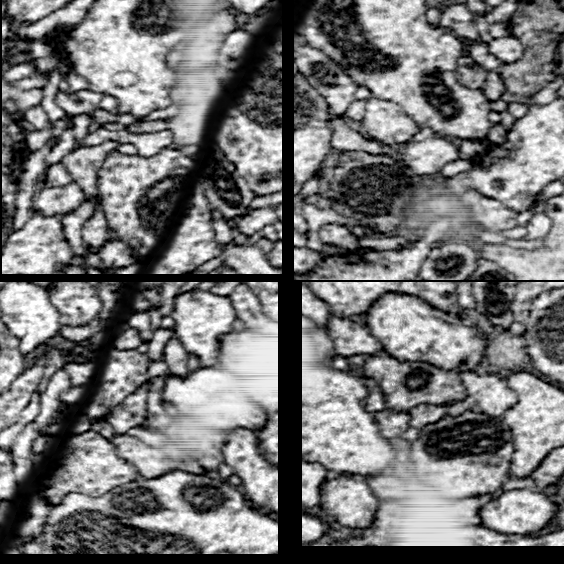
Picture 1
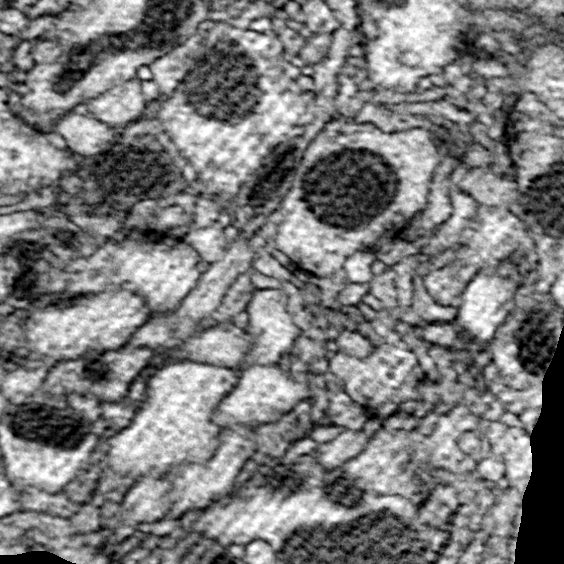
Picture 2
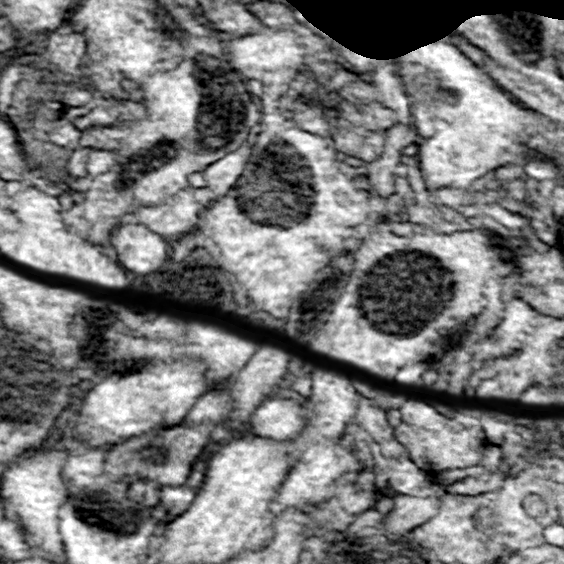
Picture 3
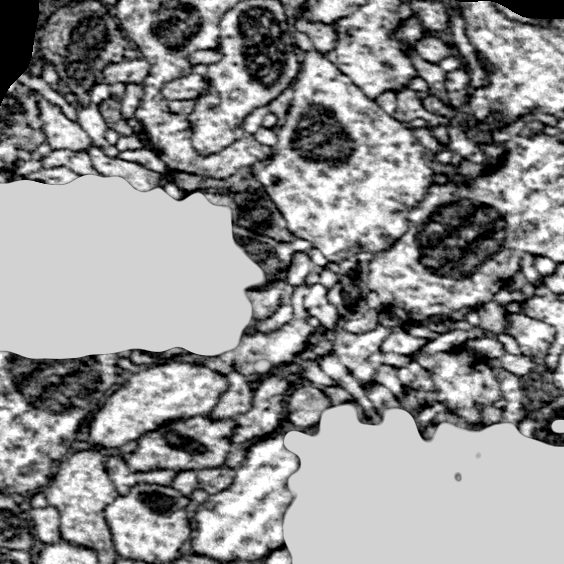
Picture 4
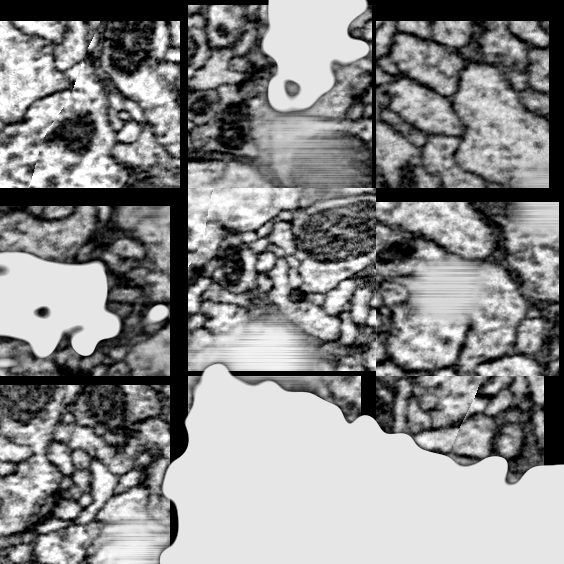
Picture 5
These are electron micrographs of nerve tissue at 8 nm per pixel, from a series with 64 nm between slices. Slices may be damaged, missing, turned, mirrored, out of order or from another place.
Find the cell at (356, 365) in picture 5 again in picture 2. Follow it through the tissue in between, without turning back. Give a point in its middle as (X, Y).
(159, 333)

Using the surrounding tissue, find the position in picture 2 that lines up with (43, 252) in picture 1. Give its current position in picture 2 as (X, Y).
(487, 232)

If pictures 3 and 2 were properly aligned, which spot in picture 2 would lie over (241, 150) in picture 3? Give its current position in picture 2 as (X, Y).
(189, 45)

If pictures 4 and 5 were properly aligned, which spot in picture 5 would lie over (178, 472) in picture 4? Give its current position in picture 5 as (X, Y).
(396, 276)

